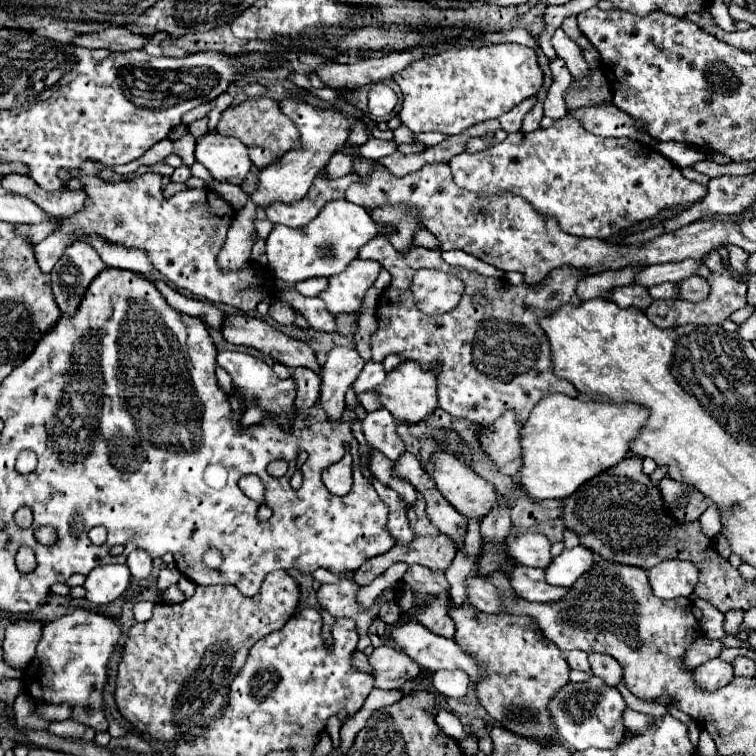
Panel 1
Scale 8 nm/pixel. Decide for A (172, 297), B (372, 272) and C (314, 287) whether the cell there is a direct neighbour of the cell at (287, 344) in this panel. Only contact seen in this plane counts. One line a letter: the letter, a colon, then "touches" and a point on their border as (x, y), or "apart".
A: touches (223, 322)
B: apart
C: apart

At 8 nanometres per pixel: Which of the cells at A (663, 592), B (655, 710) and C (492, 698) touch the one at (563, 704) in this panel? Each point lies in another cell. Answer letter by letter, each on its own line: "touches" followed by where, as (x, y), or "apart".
A: apart
B: touches (622, 695)
C: touches (548, 710)

